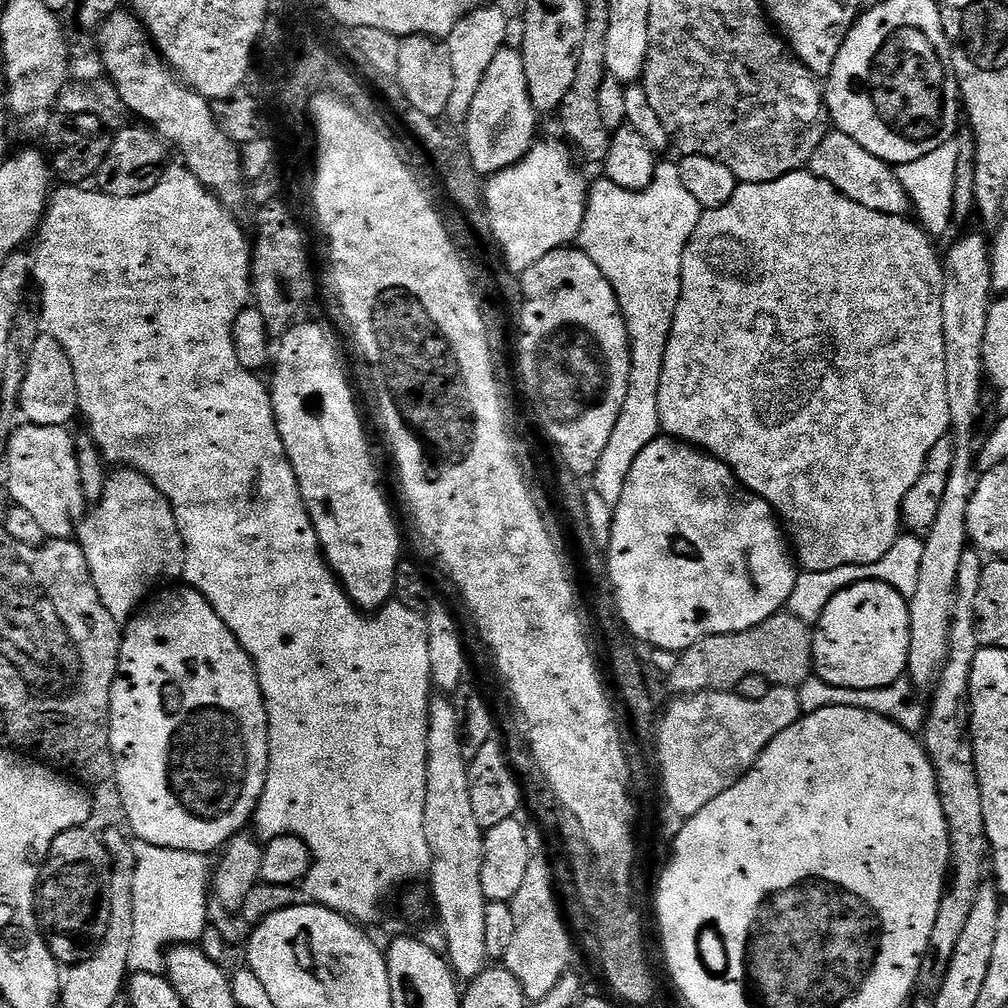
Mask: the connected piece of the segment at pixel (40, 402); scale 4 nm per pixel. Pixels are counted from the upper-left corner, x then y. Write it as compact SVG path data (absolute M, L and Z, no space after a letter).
M50 335L39 336L34 342L34 350L30 350L22 390L18 397L19 408L27 423L38 426L63 428L71 425L72 419L77 419L74 366L70 366L70 358L66 358L66 350L62 350L62 346Z

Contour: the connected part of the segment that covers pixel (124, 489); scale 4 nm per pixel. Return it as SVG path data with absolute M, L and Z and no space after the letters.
M121 467L113 471L107 477L100 502L91 511L92 513L85 520L83 517L79 521L78 543L86 554L86 562L90 566L90 574L94 578L98 598L102 598L102 606L110 610L110 614L116 621L124 622L145 603L149 595L147 592L151 588L159 589L161 587L159 584L163 580L176 582L183 577L184 540L180 537L180 531L174 522L170 502L154 486L154 482L147 480L135 468Z

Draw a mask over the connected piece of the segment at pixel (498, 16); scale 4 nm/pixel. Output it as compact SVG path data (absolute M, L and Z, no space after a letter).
M477 6L467 12L454 26L452 33L446 38L446 47L450 54L450 67L454 70L454 90L450 93L450 102L446 113L456 126L463 125L470 114L470 105L474 103L474 94L478 94L478 86L486 76L490 62L494 62L494 54L505 47L508 36L508 16L500 8L483 8Z

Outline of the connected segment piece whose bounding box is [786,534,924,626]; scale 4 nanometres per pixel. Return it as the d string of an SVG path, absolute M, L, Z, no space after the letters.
M901 534L896 537L894 546L878 562L873 564L851 564L850 566L838 566L838 570L822 570L821 572L801 571L794 582L794 590L790 594L786 605L787 611L797 616L802 622L808 625L815 625L820 619L822 610L842 590L846 590L852 584L863 580L877 580L888 584L898 594L902 594L905 601L912 601L914 590L918 590L918 574L922 571L922 550L924 549L923 539L916 534Z

